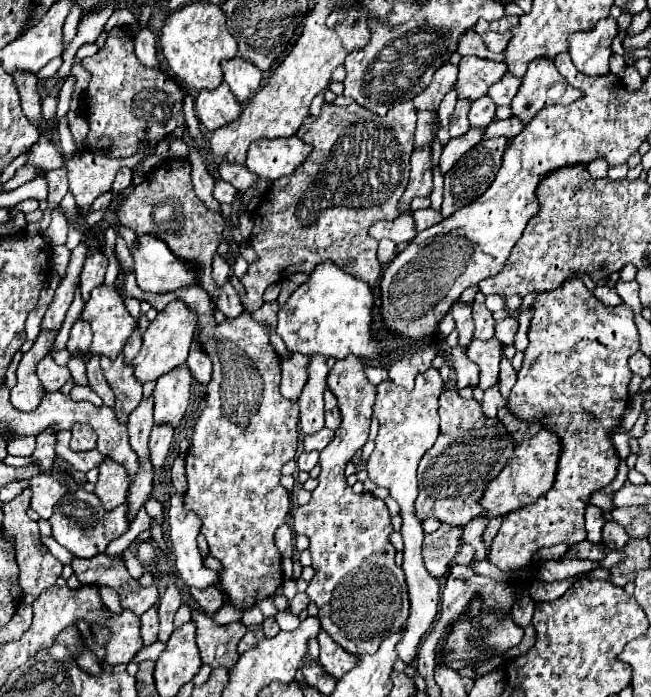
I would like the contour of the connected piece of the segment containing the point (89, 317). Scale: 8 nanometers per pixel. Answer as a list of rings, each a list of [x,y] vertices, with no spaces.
[[[100,285],[92,291],[82,319],[92,327],[94,353],[106,357],[118,357],[132,331],[138,327],[138,321],[126,309],[120,293],[108,285]]]

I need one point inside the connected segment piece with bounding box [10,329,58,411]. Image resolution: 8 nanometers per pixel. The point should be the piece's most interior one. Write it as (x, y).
(28, 393)

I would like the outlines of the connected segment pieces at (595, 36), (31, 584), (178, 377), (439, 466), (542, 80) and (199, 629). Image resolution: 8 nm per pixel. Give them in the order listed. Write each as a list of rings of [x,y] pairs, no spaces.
[[[612,17],[602,19],[592,31],[574,33],[570,37],[568,53],[576,69],[586,75],[604,75],[608,73],[610,59],[610,43],[618,33],[618,21]]]
[[[24,489],[12,501],[2,503],[2,511],[4,511],[4,523],[2,525],[16,539],[16,561],[20,567],[20,587],[24,591],[24,603],[32,603],[44,589],[52,587],[62,573],[62,563],[48,551],[48,547],[44,547],[44,543],[40,541],[38,525],[34,521],[30,521],[30,517],[26,515],[28,507],[30,507],[28,489]]]
[[[188,365],[172,369],[156,381],[154,389],[154,425],[178,427],[188,407],[192,375]]]
[[[446,389],[440,395],[440,435],[418,467],[418,519],[436,517],[442,523],[466,525],[482,511],[480,499],[492,479],[506,467],[516,441],[504,429],[500,419],[490,419],[482,413],[476,399],[462,399],[458,391]]]
[[[536,59],[528,65],[528,71],[510,107],[514,117],[518,117],[522,123],[528,123],[542,107],[552,103],[568,105],[576,97],[580,97],[580,91],[572,89],[564,81],[550,59]]]
[[[194,609],[192,621],[196,623],[196,643],[200,649],[200,657],[204,665],[226,667],[230,669],[238,661],[237,646],[240,639],[248,631],[242,621],[234,621],[228,625],[216,625],[208,615]]]

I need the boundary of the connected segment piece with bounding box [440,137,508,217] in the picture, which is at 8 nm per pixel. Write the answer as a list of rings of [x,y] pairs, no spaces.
[[[494,137],[494,139],[480,141],[468,153],[464,153],[458,159],[458,163],[444,175],[444,203],[442,203],[442,211],[440,211],[442,217],[450,217],[456,209],[472,203],[490,187],[490,183],[494,181],[494,177],[502,165],[502,155],[504,155],[506,143],[508,143],[506,137]]]

